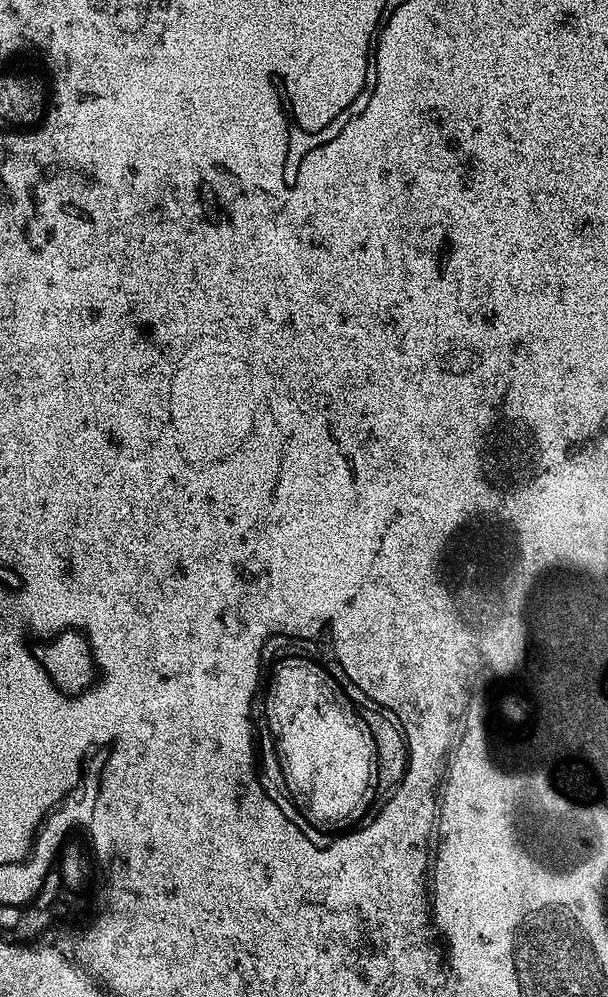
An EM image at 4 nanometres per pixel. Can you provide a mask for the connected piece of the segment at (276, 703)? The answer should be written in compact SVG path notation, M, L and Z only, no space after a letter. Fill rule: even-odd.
M304 640L304 656L280 656L280 652L264 652L260 655L262 676L266 681L262 700L264 696L264 720L268 723L268 740L272 743L273 750L276 751L280 772L284 775L285 782L288 783L288 793L285 794L284 800L282 799L283 807L292 812L324 812L324 808L348 808L348 804L356 808L356 804L364 804L360 812L377 812L393 795L396 785L401 783L402 773L406 768L404 763L408 760L408 748L404 745L406 736L402 731L402 721L388 707L373 704L369 697L352 696L352 692L348 692L348 684L352 680L348 677L348 673L343 672L340 668L328 668L328 664L320 660L320 656L316 656L316 660L308 660L308 656L316 656L316 652L308 652L308 640Z

